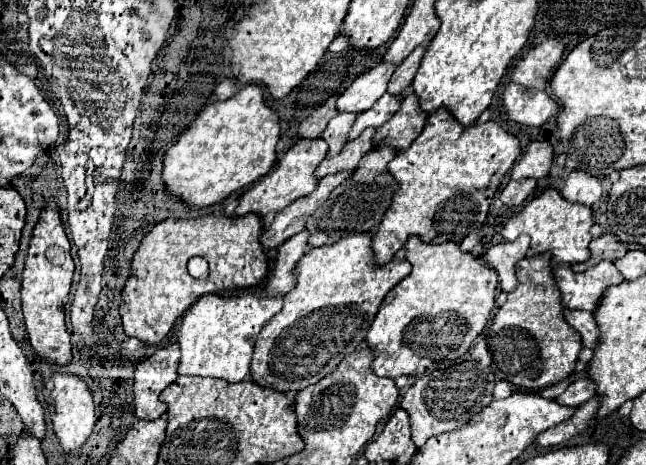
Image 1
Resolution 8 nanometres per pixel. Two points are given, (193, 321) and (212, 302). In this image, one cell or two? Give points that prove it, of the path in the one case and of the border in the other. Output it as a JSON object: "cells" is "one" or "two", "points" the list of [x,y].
{"cells":"one","points":[[208,317]]}

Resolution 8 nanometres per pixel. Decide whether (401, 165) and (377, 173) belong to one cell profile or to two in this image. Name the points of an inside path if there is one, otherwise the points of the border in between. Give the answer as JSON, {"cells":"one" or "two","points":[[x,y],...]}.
{"cells":"two","points":[[373,233],[381,224],[385,213],[390,209],[395,193],[400,189],[399,181],[390,174],[388,168],[388,164],[397,156],[398,152]]}

